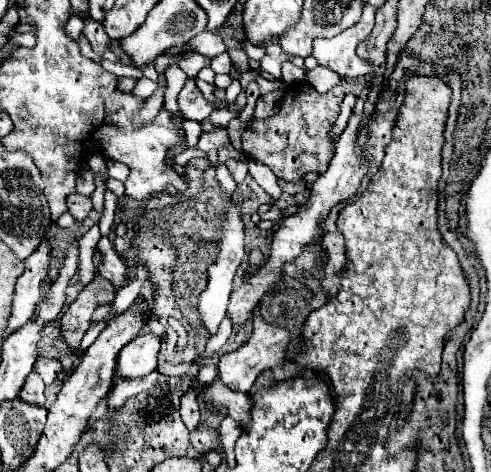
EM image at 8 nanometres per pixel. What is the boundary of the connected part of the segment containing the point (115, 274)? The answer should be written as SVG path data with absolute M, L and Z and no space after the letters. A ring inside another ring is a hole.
M106 236L100 238L98 250L102 252L102 258L104 258L102 266L100 266L100 274L104 278L108 278L114 284L116 290L124 288L128 284L128 276L126 276L128 274L128 266L126 266L126 262L116 254L116 250L112 248L112 244L110 244L110 240Z

